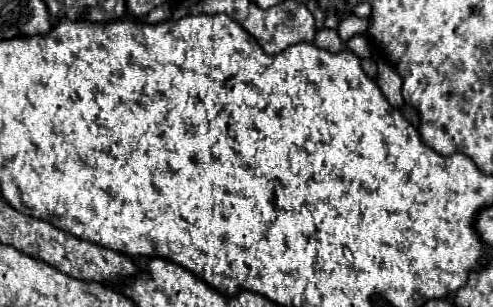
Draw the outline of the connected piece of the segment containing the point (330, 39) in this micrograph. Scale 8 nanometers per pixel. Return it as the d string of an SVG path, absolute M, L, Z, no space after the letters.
M321 29L315 37L315 45L321 47L321 49L327 49L327 51L333 51L333 53L339 53L343 49L347 49L343 45L343 41L339 39L337 31L335 29Z

